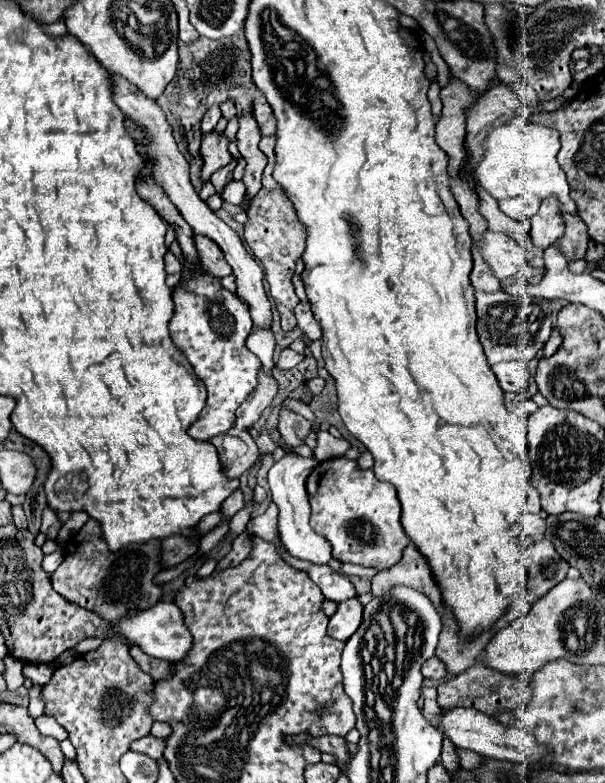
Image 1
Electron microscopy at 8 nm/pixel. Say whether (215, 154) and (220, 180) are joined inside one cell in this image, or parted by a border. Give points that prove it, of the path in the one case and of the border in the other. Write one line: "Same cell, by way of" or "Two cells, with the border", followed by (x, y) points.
Two cells, with the border (211, 181), (211, 176), (214, 176), (215, 172), (218, 172), (219, 170), (221, 170), (221, 168), (227, 167), (234, 159)

